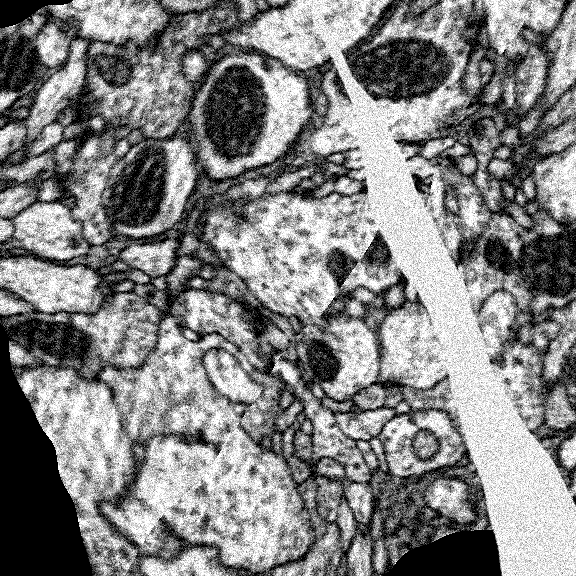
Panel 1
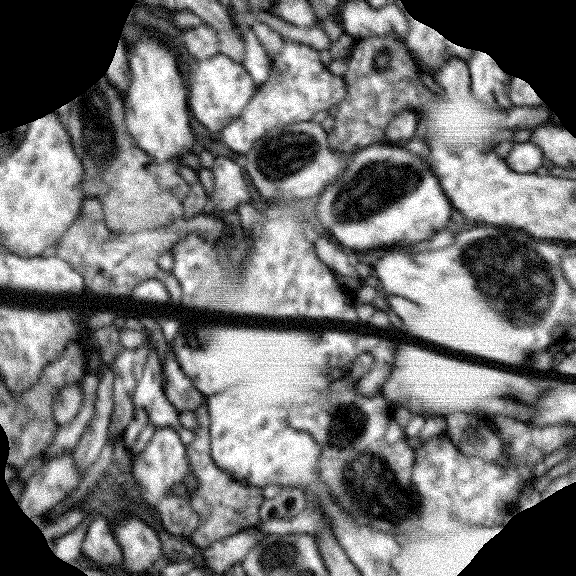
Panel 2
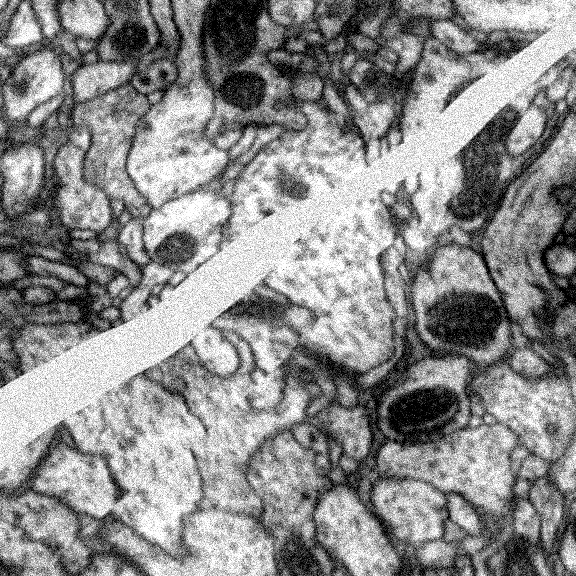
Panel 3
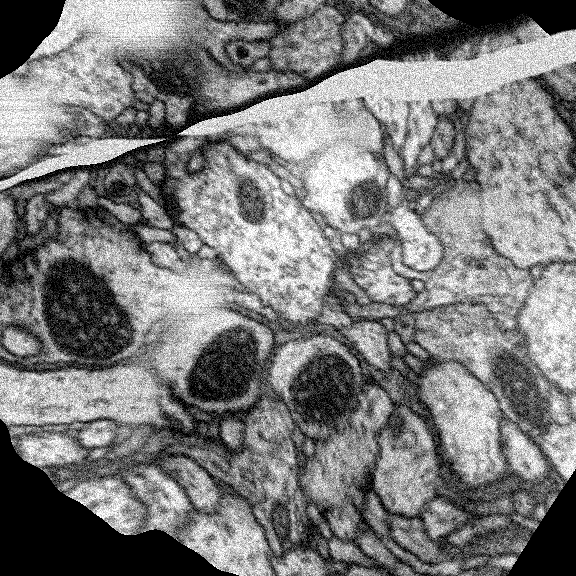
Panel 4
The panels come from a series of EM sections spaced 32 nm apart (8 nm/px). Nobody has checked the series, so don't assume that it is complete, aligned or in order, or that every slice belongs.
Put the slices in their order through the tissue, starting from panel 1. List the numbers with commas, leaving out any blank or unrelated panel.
1, 4, 2, 3

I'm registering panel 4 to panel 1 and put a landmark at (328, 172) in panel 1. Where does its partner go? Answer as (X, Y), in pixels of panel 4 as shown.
(196, 263)

